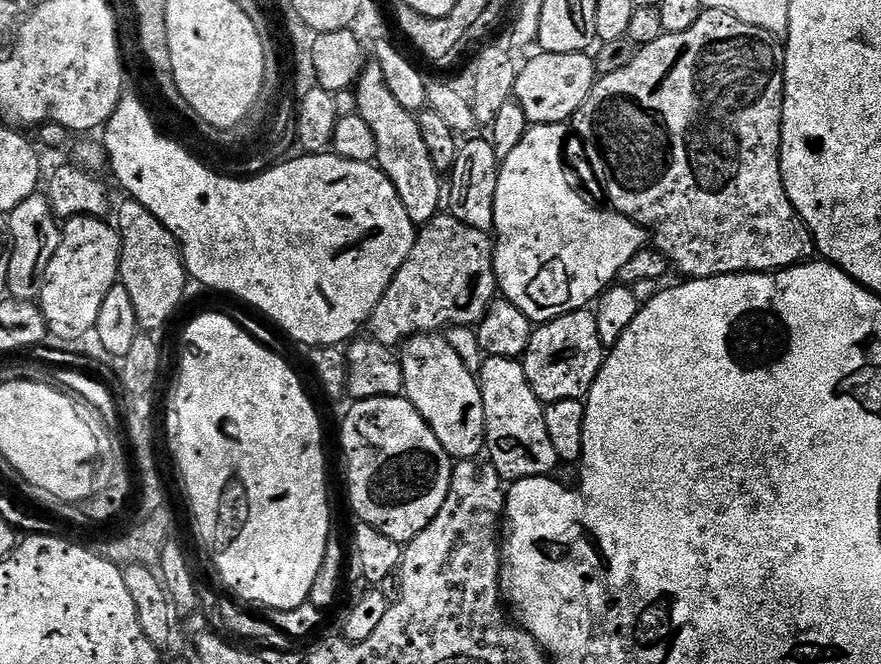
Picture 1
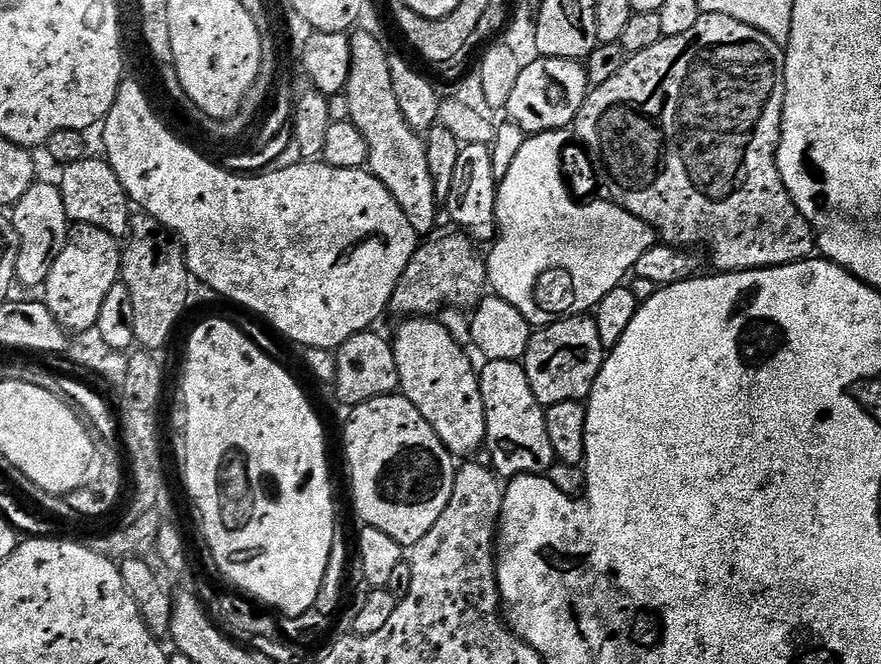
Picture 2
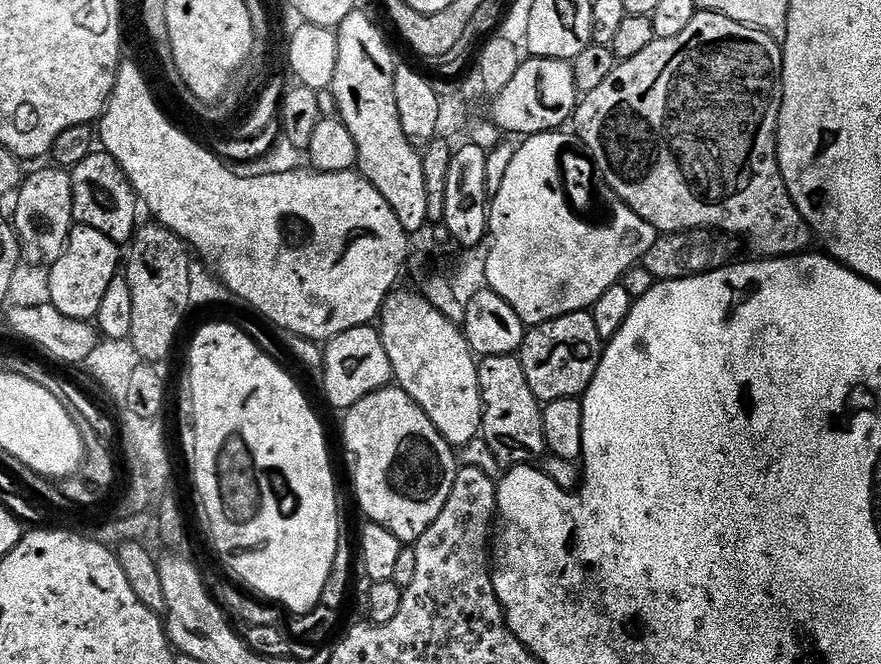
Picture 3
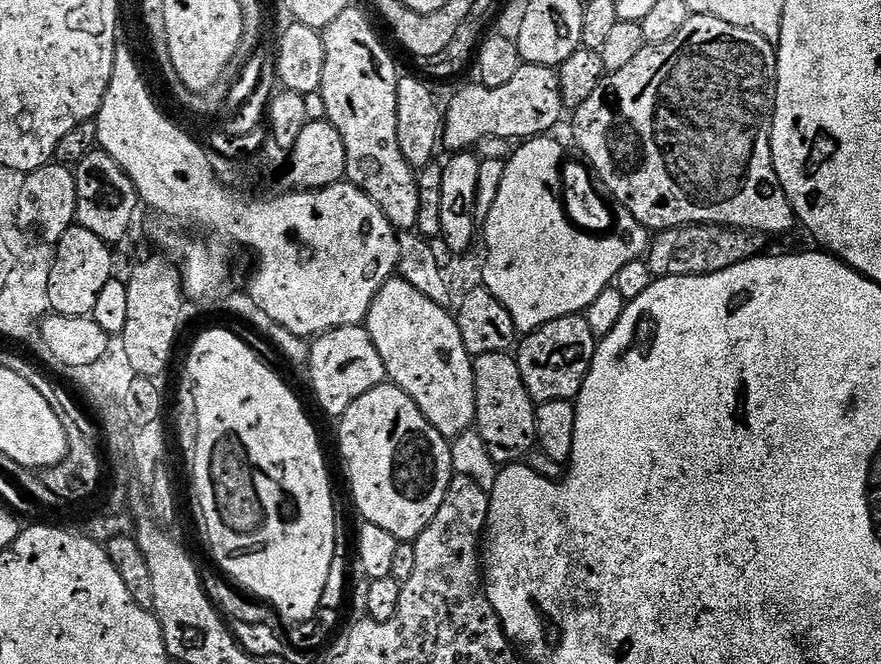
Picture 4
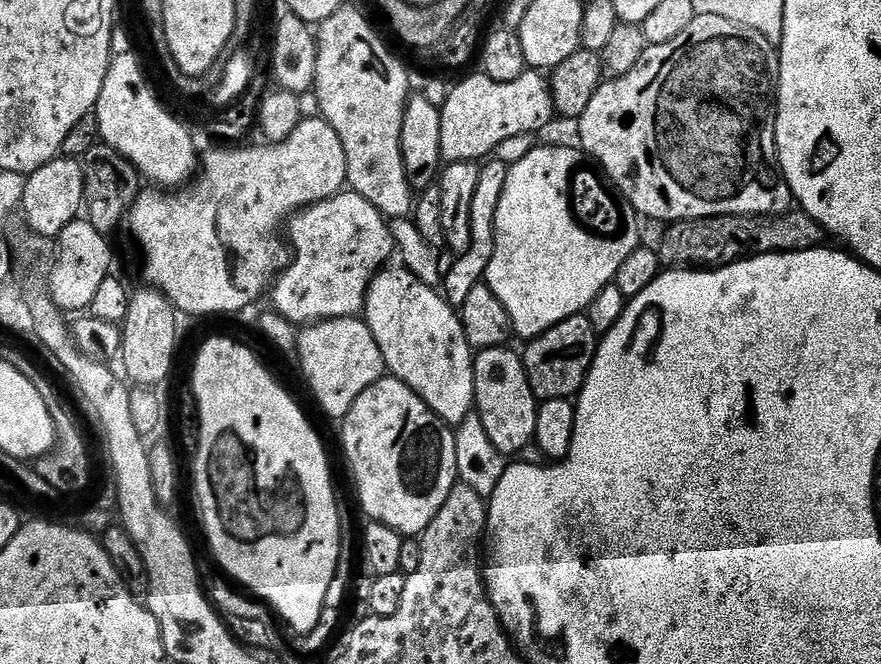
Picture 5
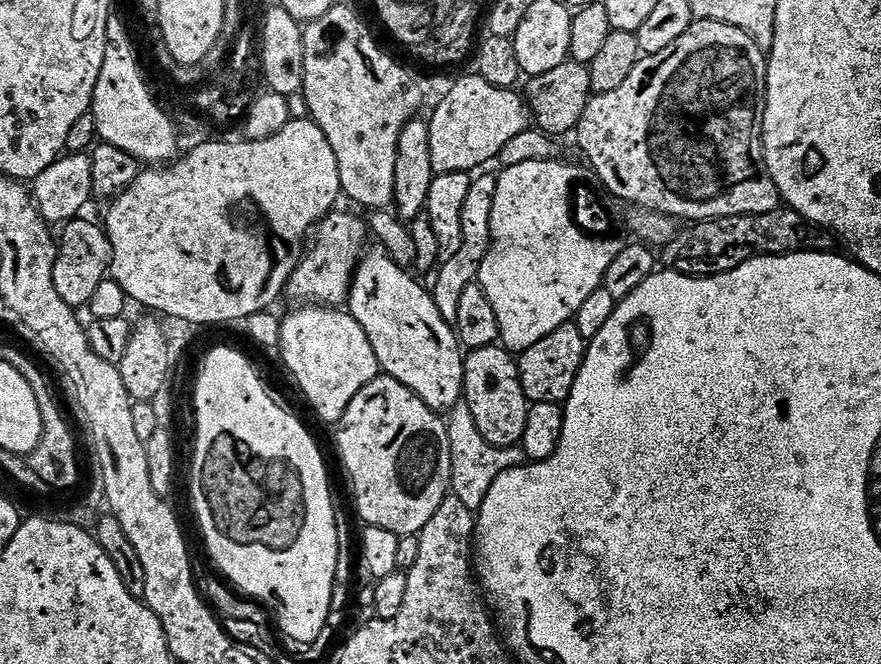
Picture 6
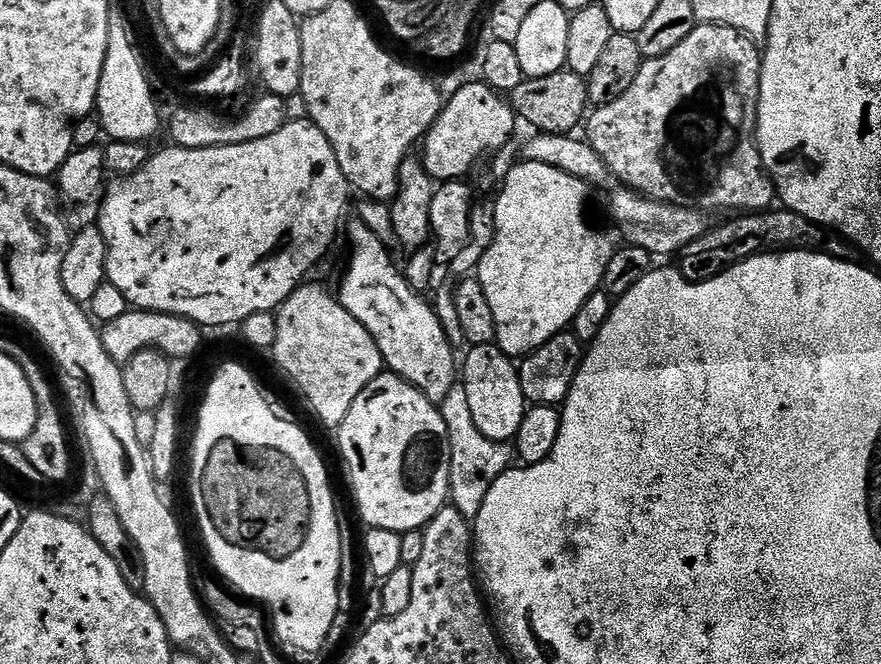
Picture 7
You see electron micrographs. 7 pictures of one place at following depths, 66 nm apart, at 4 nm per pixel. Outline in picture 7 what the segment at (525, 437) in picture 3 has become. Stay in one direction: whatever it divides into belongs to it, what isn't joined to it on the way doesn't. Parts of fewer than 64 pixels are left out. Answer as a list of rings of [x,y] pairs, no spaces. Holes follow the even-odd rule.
[[[495,343],[478,345],[467,349],[468,357],[462,360],[462,383],[466,390],[466,399],[470,401],[470,414],[474,417],[474,426],[486,434],[486,438],[501,442],[515,441],[518,430],[522,426],[522,418],[526,411],[526,401],[522,394],[522,382],[517,365],[510,357],[496,347]]]

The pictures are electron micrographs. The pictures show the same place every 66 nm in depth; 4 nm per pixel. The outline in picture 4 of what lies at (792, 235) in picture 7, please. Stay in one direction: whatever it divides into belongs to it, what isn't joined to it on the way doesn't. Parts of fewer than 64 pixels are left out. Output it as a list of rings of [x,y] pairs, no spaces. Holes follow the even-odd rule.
[[[684,224],[681,228],[666,228],[655,233],[649,243],[646,259],[653,277],[661,276],[709,276],[715,272],[726,270],[730,266],[738,266],[751,260],[753,256],[765,251],[765,237],[742,228],[725,228],[722,224]]]

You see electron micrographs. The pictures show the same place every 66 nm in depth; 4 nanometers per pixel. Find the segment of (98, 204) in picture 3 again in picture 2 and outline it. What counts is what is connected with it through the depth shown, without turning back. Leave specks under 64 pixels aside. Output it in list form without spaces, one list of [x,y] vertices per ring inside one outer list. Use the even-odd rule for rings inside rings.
[[[85,158],[63,165],[61,172],[64,173],[58,179],[62,206],[66,206],[66,214],[73,225],[94,226],[98,230],[106,230],[106,234],[111,236],[127,237],[128,225],[134,215],[128,191],[122,186],[118,174],[114,174],[114,170],[108,165],[107,159],[99,159]]]

